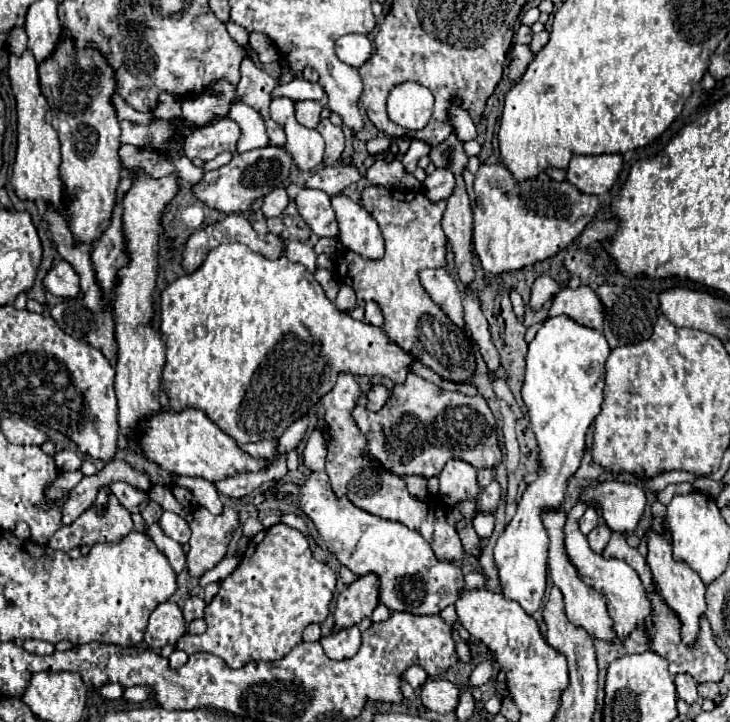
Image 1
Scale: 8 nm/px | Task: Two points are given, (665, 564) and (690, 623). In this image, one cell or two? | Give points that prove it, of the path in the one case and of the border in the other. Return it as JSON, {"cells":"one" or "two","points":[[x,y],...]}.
{"cells":"one","points":[[673,580],[683,601]]}

